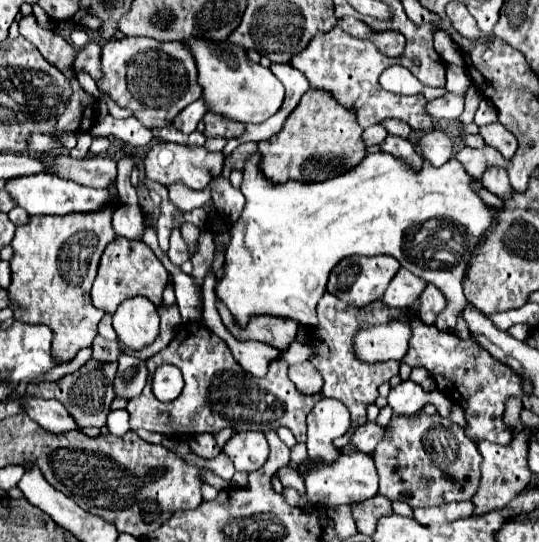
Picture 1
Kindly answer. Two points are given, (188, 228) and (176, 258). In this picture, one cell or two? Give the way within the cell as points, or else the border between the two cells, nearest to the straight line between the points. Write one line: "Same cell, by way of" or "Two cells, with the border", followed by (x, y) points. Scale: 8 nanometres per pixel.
Two cells, with the border (181, 227), (183, 239), (185, 239), (190, 249), (190, 256)

